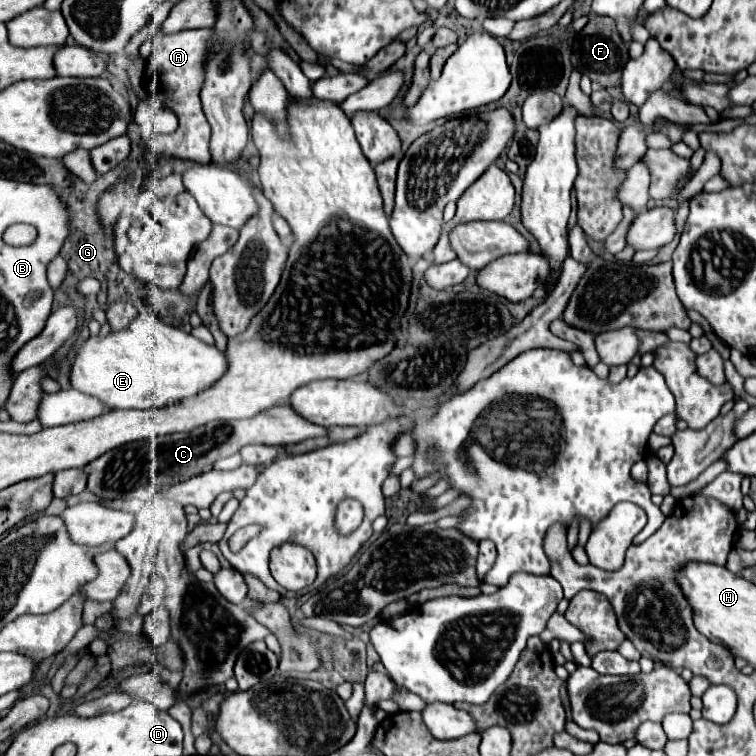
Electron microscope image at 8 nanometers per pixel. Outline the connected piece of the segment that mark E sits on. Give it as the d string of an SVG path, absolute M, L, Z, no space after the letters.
M147 313L137 315L137 319L119 333L103 337L89 337L71 367L71 385L77 391L99 397L111 409L153 409L153 407L169 407L171 403L181 403L183 399L195 397L217 383L229 369L227 355L221 353L215 345L207 345L185 333L177 327L165 325L159 319L153 319Z

